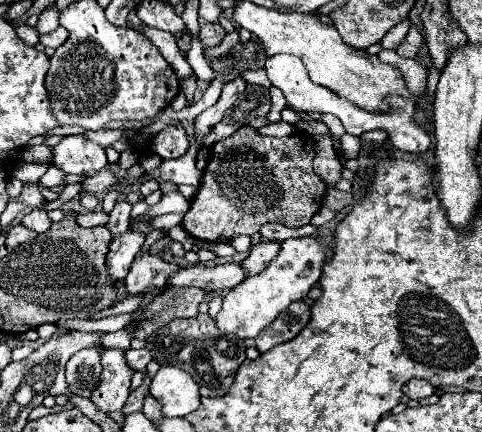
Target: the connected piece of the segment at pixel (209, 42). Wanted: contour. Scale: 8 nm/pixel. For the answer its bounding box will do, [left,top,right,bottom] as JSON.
[198,18,226,48]

